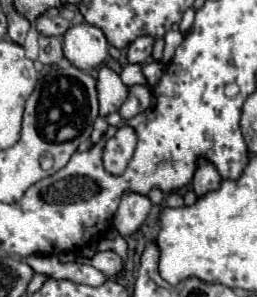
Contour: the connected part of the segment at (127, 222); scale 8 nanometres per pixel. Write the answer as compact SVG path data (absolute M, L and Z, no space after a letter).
M126 191L114 215L114 227L120 231L120 235L130 235L144 223L150 209L152 203L146 195L140 195L136 191Z

